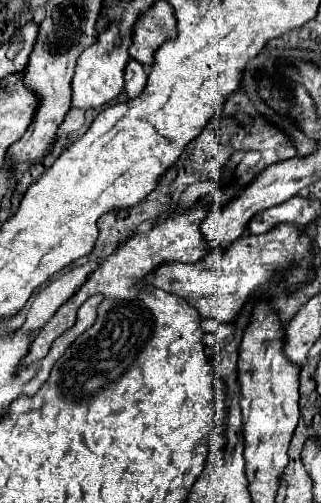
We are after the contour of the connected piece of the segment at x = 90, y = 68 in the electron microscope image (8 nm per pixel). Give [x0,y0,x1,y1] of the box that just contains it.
[72,27,130,109]

